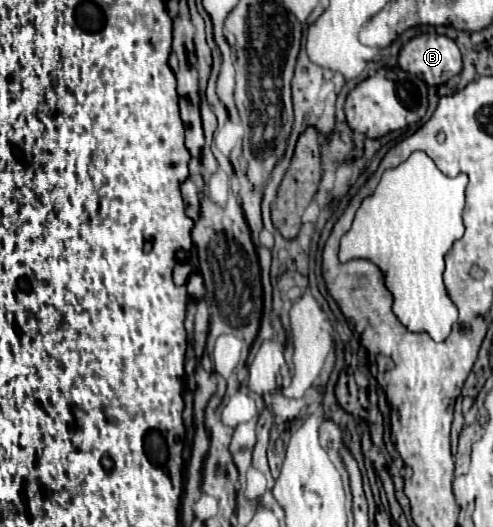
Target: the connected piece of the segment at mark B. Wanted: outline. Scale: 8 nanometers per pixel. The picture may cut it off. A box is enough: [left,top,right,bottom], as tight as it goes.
[398,34,462,86]

